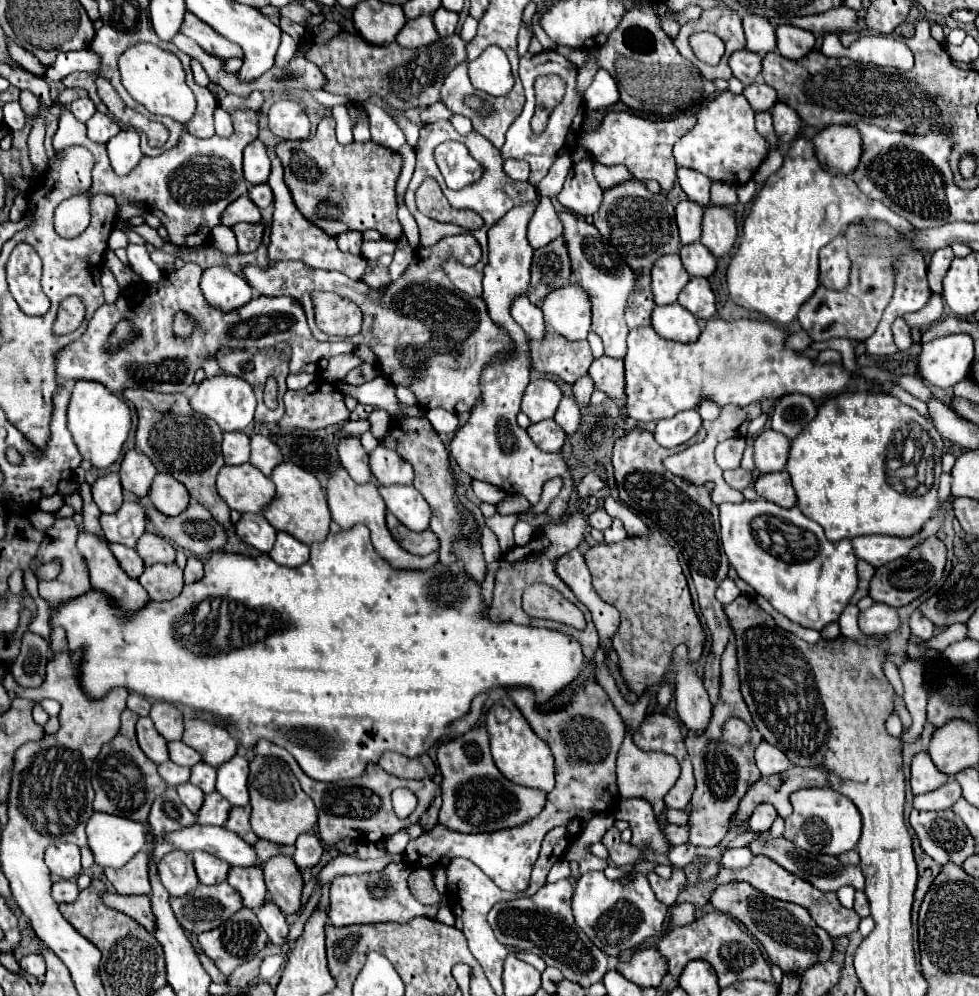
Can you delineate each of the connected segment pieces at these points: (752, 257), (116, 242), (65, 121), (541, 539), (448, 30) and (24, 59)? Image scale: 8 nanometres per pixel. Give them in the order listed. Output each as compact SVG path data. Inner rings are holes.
M798 137L786 151L782 167L766 179L764 187L756 195L750 215L744 219L742 241L728 267L728 291L732 301L744 309L762 313L774 323L788 325L796 317L802 303L818 287L818 251L834 237L842 235L846 225L858 219L880 219L896 231L911 231L914 228L906 219L894 215L884 203L868 199L862 191L858 191L848 175L826 173L814 157L812 141Z
M118 227L112 231L112 235L110 235L110 239L108 239L108 247L110 247L112 251L116 251L116 249L120 249L120 247L126 249L128 243L130 243L130 241L128 241L126 233L124 233L122 229L118 229Z
M62 111L58 121L58 131L54 135L54 147L82 145L92 151L96 165L92 169L90 193L79 194L64 200L54 211L54 229L60 237L76 237L90 224L90 197L96 193L110 193L118 203L140 203L144 209L154 213L162 225L168 229L172 243L182 247L192 247L210 241L210 233L220 225L222 211L240 195L248 191L248 185L242 175L242 151L248 143L258 137L258 113L254 111L234 111L234 135L228 139L210 137L200 139L183 131L178 145L154 159L142 157L132 173L120 177L110 165L106 147L94 143L86 135L86 125L80 123L70 111Z
M578 505L576 511L566 519L566 523L548 523L548 525L540 525L538 527L538 533L532 537L532 541L524 547L512 547L508 553L504 553L500 557L500 569L496 573L496 587L494 587L494 601L490 605L490 617L494 621L514 621L514 623L520 623L520 625L526 625L526 623L534 623L532 617L528 617L522 609L522 591L532 585L532 583L546 583L546 585L552 585L554 589L558 589L566 599L570 599L574 605L578 605L582 611L584 611L584 617L586 617L586 629L584 631L576 631L572 633L580 643L582 643L582 649L584 649L584 655L586 655L586 661L592 661L594 657L594 651L596 647L600 645L600 637L598 637L598 631L592 623L592 617L590 617L590 611L574 597L572 589L556 575L556 561L566 555L568 551L576 549L582 539L584 539L584 533L586 533L586 527L588 527L588 521L586 521L586 515L582 513L582 507Z
M440 7L440 9L432 15L432 19L434 19L436 31L440 33L440 37L454 35L456 25L458 25L458 13L452 13L452 11L446 11L444 7Z
M6 37L6 43L8 43L9 53L11 57L18 62L27 71L42 76L45 74L46 67L44 67L34 55L28 53L25 49L18 46L13 41L10 41Z

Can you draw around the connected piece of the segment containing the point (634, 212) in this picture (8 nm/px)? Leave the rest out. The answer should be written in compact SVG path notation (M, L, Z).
M630 179L630 181L624 181L622 185L614 185L614 189L604 191L604 201L602 201L598 213L594 213L594 227L604 237L608 237L608 241L614 241L618 245L618 251L624 255L626 263L638 273L636 289L634 289L632 297L628 299L628 305L626 305L626 323L628 323L628 327L630 329L650 327L650 313L654 309L654 299L652 299L652 289L650 289L652 265L658 257L668 255L668 253L676 253L680 249L680 237L678 237L678 227L676 227L676 221L674 221L672 201L664 193L658 193L658 195L650 193L642 181Z

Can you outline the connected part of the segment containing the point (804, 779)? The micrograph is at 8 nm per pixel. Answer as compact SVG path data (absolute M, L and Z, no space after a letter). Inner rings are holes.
M794 765L786 773L762 777L754 785L750 785L746 797L740 801L740 807L734 815L734 825L744 827L750 819L750 813L762 803L774 805L778 815L786 819L790 815L790 793L802 787L828 787L826 771L812 767L804 769Z

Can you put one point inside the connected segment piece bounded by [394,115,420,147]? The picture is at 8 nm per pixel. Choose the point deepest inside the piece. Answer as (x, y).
(410, 130)

